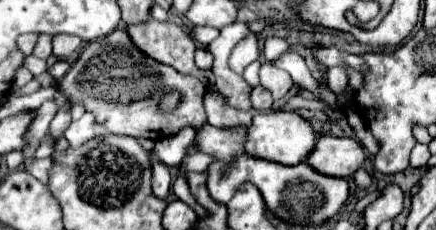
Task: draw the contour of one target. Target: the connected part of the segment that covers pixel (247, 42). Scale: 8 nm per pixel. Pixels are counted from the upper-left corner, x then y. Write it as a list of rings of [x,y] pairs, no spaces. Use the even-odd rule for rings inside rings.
[[[250,33],[250,35],[246,35],[246,37],[234,47],[228,65],[230,65],[230,69],[232,69],[234,73],[242,75],[244,69],[246,69],[250,63],[254,63],[256,59],[260,59],[258,37],[256,37],[254,33]]]

